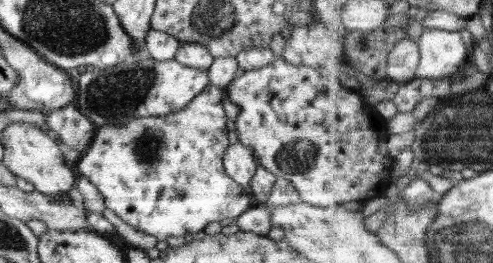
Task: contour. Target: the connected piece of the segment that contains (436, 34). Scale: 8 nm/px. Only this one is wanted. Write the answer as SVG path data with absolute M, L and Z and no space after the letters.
M427 28L421 36L423 51L418 76L423 78L445 78L459 70L472 58L472 48L467 46L460 31L449 32L439 28Z

